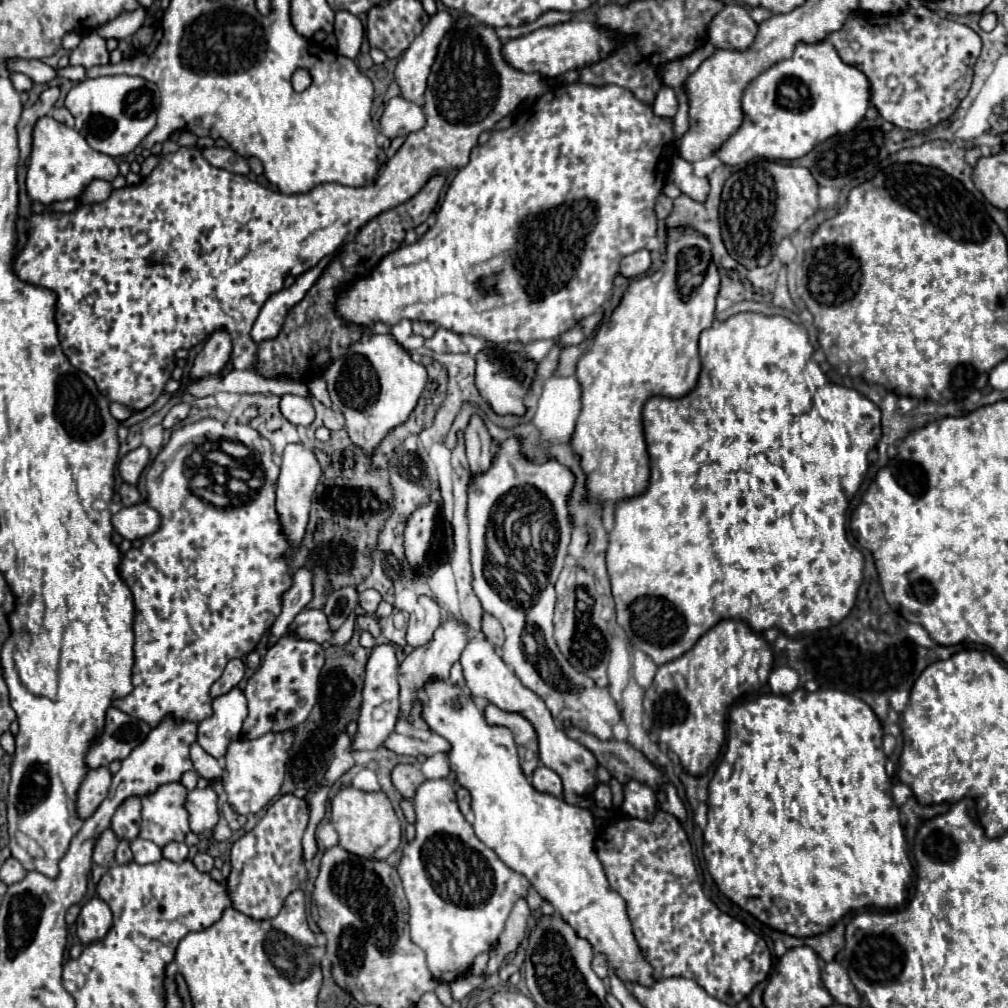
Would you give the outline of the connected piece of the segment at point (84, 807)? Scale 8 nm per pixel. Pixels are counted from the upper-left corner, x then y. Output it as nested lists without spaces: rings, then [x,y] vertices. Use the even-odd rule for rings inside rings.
[[[100,767],[94,771],[88,771],[88,775],[84,777],[80,789],[78,789],[78,799],[76,799],[76,809],[78,809],[78,817],[84,821],[88,819],[98,805],[104,801],[104,797],[108,795],[110,789],[110,771],[108,767]]]

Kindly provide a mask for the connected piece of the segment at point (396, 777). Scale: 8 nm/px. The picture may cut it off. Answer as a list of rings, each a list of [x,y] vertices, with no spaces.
[[[400,763],[392,771],[392,783],[402,793],[402,797],[406,797],[406,799],[412,799],[414,797],[418,785],[424,779],[426,777],[422,775],[422,771],[416,765],[404,765],[404,763]]]

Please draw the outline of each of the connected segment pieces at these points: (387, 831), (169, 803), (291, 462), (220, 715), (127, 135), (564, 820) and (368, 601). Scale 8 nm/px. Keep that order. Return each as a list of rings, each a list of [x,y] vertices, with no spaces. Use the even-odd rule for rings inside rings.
[[[342,787],[336,797],[330,801],[330,821],[340,837],[340,847],[368,859],[386,859],[390,853],[394,853],[402,841],[402,831],[398,817],[392,809],[392,803],[382,791],[368,793],[354,787]]]
[[[170,783],[142,797],[140,837],[158,843],[158,847],[170,841],[184,841],[190,833],[188,813],[184,809],[186,793],[182,783]]]
[[[290,443],[286,445],[282,453],[282,465],[280,465],[280,477],[278,477],[278,491],[276,491],[276,509],[280,515],[280,523],[292,541],[292,547],[300,545],[300,539],[304,537],[304,529],[308,523],[310,513],[310,497],[318,485],[318,479],[322,475],[320,463],[316,459],[316,453],[306,447],[304,443]]]
[[[234,687],[230,693],[216,697],[212,709],[214,709],[212,717],[204,719],[198,725],[196,741],[206,753],[220,759],[224,757],[228,743],[240,737],[242,721],[248,715],[246,697],[238,687]]]
[[[112,75],[86,79],[74,85],[66,95],[66,109],[76,119],[76,131],[88,145],[110,157],[132,153],[140,141],[154,129],[156,111],[160,107],[158,87],[142,77]]]
[[[432,679],[426,681],[422,687],[426,699],[422,701],[422,719],[428,723],[428,727],[444,737],[450,743],[448,761],[450,771],[454,773],[458,785],[470,791],[472,797],[472,811],[474,811],[474,831],[476,837],[490,847],[508,867],[514,871],[526,875],[534,889],[540,893],[542,899],[550,901],[552,907],[576,929],[576,933],[584,939],[588,939],[594,945],[594,951],[606,955],[610,967],[618,973],[624,981],[638,981],[642,985],[652,985],[654,969],[646,963],[642,957],[636,939],[632,935],[632,927],[626,915],[626,901],[610,887],[602,863],[596,857],[594,851],[594,839],[596,839],[596,823],[590,809],[566,803],[564,799],[558,799],[550,793],[536,791],[526,775],[520,769],[518,749],[514,735],[508,727],[488,725],[482,711],[474,705],[468,691],[464,691],[458,685],[452,685],[450,681]]]
[[[368,589],[368,591],[362,591],[360,593],[360,607],[366,611],[366,613],[374,613],[376,611],[376,607],[378,607],[378,603],[380,603],[380,593],[378,591],[374,591],[374,589]]]

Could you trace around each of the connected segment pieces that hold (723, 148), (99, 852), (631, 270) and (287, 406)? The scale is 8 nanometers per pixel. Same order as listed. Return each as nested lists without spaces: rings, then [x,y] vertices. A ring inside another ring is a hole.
[[[822,39],[818,43],[798,43],[790,59],[774,63],[772,67],[768,67],[764,73],[760,73],[756,79],[748,83],[742,97],[744,121],[738,127],[738,131],[718,147],[714,155],[728,167],[746,163],[756,157],[792,161],[804,157],[808,151],[814,149],[814,145],[826,141],[828,137],[852,131],[858,125],[858,121],[864,117],[868,105],[870,105],[870,85],[866,75],[856,67],[846,65],[838,57],[836,49],[828,39]]]
[[[106,829],[100,835],[100,839],[98,839],[96,847],[94,847],[94,863],[100,865],[100,867],[114,865],[114,851],[116,851],[116,847],[118,847],[118,839],[116,839],[114,831]]]
[[[640,249],[632,255],[626,255],[620,263],[620,275],[632,279],[638,277],[642,273],[646,273],[650,269],[650,253],[646,249]]]
[[[282,395],[280,401],[282,415],[294,425],[310,425],[314,421],[314,407],[308,397],[300,395]]]

